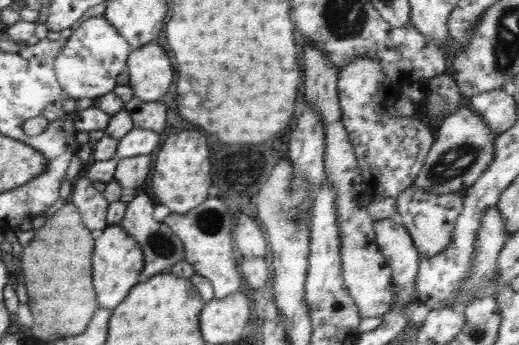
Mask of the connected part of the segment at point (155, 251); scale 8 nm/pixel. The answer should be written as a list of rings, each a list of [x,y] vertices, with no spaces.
[[[141,189],[132,201],[127,204],[127,208],[120,222],[120,226],[141,246],[144,253],[144,269],[140,275],[141,282],[151,279],[159,273],[169,273],[173,264],[184,259],[184,247],[182,241],[173,233],[173,230],[163,222],[153,218],[153,209],[156,204]]]

